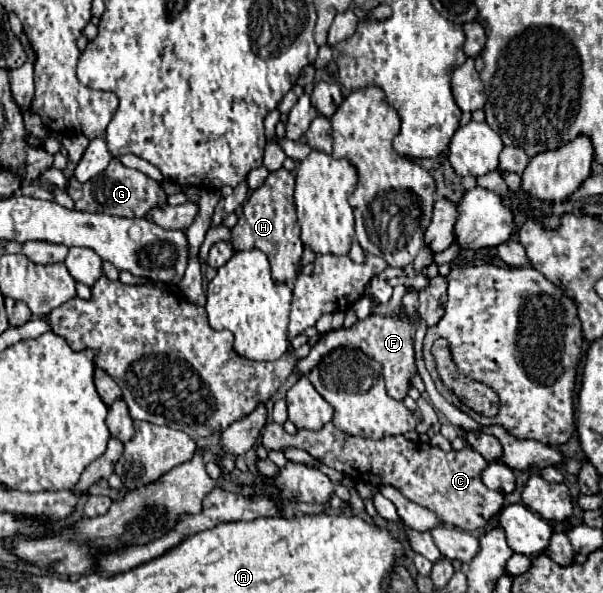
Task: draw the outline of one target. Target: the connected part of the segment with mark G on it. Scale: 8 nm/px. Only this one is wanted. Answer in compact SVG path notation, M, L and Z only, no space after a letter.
M117 158L111 160L111 164L107 166L107 170L103 170L103 174L91 178L91 182L79 184L75 182L75 178L71 178L67 194L73 198L77 210L81 212L95 212L123 218L143 218L151 210L151 206L163 206L167 202L167 194L159 182L151 180L147 174L135 168L121 166Z

